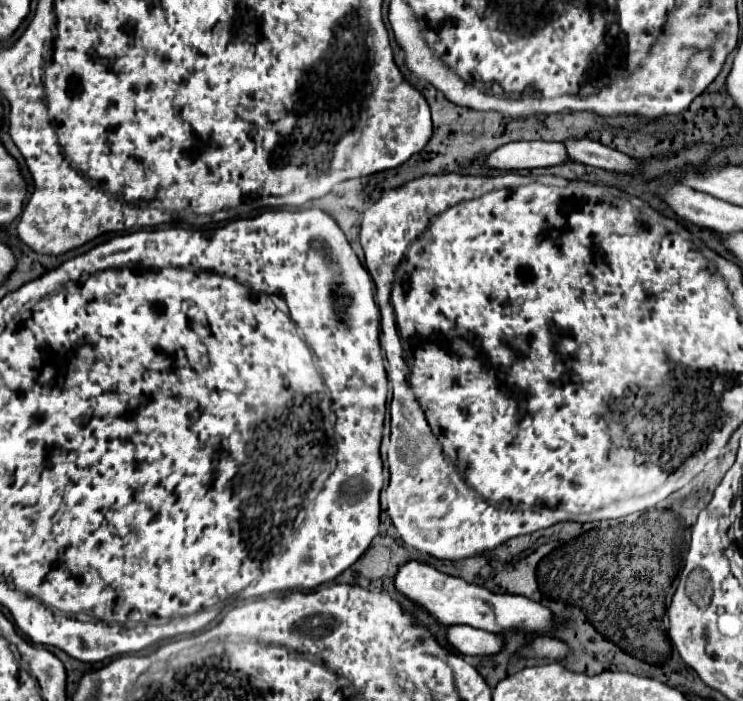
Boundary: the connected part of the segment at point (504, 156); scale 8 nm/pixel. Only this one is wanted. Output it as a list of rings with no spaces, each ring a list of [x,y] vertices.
[[[517,141],[507,143],[495,149],[487,157],[489,169],[515,171],[515,169],[533,169],[533,167],[551,167],[569,161],[563,143],[547,141]]]

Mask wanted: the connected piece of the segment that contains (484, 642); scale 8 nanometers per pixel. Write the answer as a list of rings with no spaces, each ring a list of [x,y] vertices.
[[[469,625],[449,627],[447,639],[463,655],[497,655],[505,645],[505,639],[501,635],[481,631]]]

